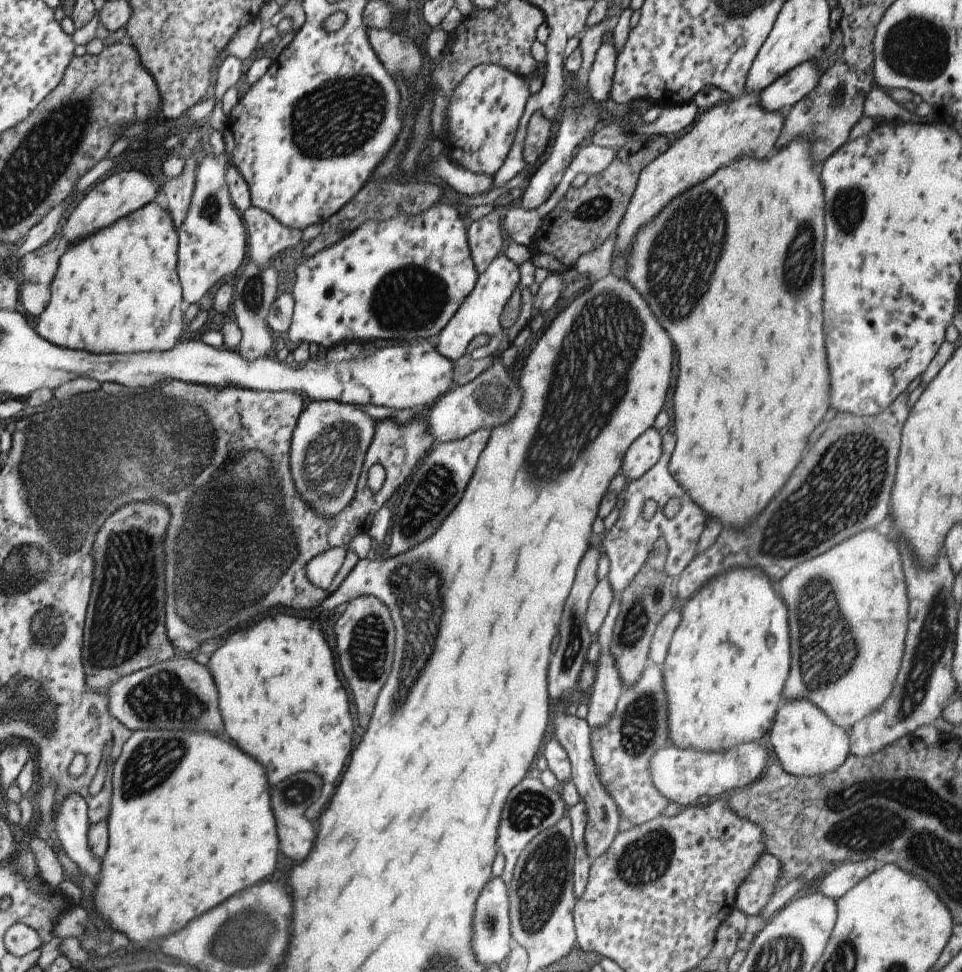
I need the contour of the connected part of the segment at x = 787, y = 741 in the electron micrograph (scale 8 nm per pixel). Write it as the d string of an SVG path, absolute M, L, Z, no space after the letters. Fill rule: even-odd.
M783 700L768 735L772 750L788 774L823 776L844 764L850 752L848 730L834 724L810 700Z

